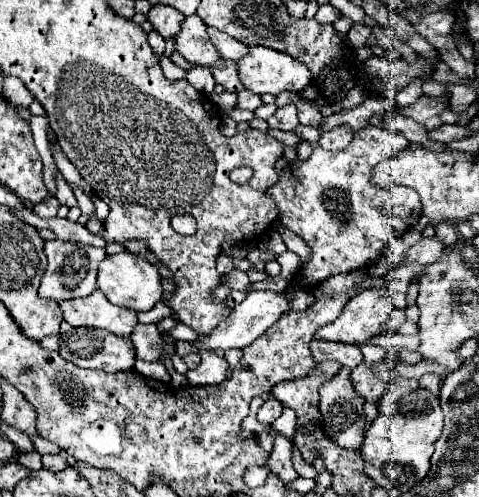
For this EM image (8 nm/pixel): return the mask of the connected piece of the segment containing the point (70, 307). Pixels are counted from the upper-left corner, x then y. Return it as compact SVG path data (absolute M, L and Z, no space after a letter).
M98 289L84 299L62 301L60 309L72 327L98 327L118 337L128 337L138 323L134 311L112 305Z

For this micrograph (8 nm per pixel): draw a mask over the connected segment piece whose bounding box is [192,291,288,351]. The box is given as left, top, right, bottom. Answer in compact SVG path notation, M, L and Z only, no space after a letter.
M252 291L246 295L246 299L236 305L230 315L210 333L210 335L200 335L192 345L198 351L216 351L216 349L242 349L250 345L254 339L258 339L268 327L272 327L278 317L288 311L288 299L284 295L272 293L272 291Z

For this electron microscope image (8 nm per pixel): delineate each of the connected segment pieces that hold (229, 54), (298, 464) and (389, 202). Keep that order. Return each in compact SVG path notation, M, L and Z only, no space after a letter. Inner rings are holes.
M208 27L208 35L210 35L212 43L218 47L218 53L220 53L222 59L238 61L240 55L246 55L246 51L248 51L248 45L238 43L238 41L232 39L230 35L226 35L226 33L222 33L222 31L216 31L214 27Z
M292 447L292 465L294 465L294 471L303 478L316 479L316 469L312 465L306 465L300 451L296 447Z
M370 125L366 129L356 131L352 143L342 151L326 151L322 147L316 147L308 161L294 161L282 169L280 181L270 189L270 195L278 205L280 221L296 235L300 235L310 247L308 261L296 273L296 285L300 289L308 291L310 287L318 285L320 281L336 273L350 273L370 267L384 255L388 243L402 237L404 231L420 217L422 211L420 195L414 189L408 187L376 189L370 181L374 165L400 153L402 149L406 149L406 145L408 139L402 133Z

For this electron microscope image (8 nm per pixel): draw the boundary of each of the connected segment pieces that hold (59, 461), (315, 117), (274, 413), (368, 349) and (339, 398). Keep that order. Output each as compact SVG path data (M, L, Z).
M46 455L42 457L42 467L44 469L50 469L50 471L60 471L64 469L68 463L62 459L62 457L54 457L54 455Z
M300 101L296 107L298 107L298 117L304 125L318 125L320 123L320 119L322 119L320 111L316 111L308 101Z
M270 397L270 399L266 399L264 405L258 409L258 421L264 423L264 425L272 425L272 423L280 417L280 413L282 413L282 403L276 401L274 397Z
M360 345L360 351L364 355L364 361L366 363L376 363L376 361L382 361L386 357L386 349L384 347L378 347L378 345Z
M342 367L330 381L326 381L320 387L320 413L324 421L326 433L342 447L358 451L364 443L364 433L366 433L366 413L364 413L364 397L356 393L352 381L350 381L350 367Z

